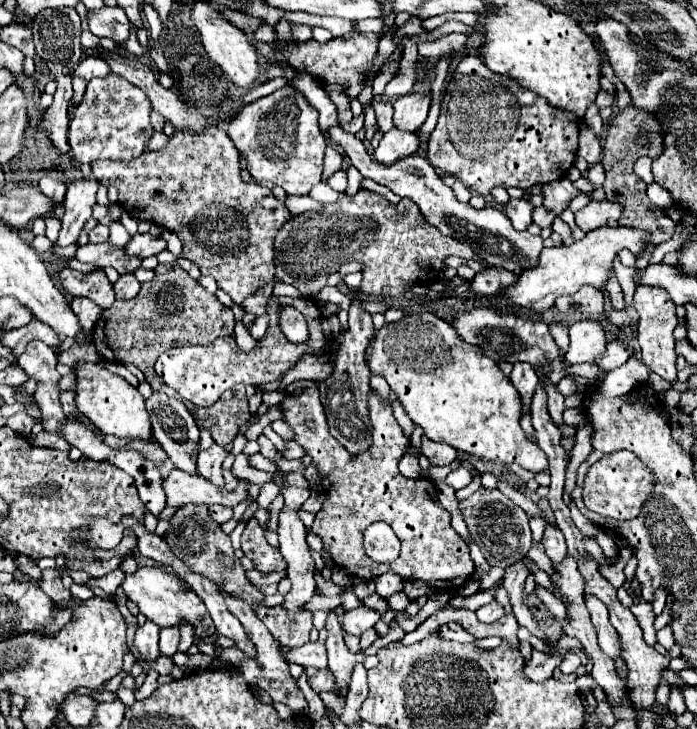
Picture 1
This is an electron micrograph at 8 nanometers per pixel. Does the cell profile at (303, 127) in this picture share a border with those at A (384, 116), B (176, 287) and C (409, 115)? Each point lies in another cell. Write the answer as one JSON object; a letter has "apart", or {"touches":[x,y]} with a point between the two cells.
{"A":"apart","B":"apart","C":"apart"}

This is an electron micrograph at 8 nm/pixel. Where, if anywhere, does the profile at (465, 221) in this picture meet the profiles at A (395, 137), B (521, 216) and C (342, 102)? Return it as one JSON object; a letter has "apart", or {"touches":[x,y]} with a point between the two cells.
{"A":{"touches":[388,164]},"B":{"touches":[512,223]},"C":{"touches":[336,108]}}

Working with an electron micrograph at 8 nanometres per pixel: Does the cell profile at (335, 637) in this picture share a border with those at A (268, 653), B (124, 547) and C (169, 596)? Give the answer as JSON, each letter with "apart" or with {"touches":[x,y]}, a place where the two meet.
{"A":"apart","B":"apart","C":"apart"}

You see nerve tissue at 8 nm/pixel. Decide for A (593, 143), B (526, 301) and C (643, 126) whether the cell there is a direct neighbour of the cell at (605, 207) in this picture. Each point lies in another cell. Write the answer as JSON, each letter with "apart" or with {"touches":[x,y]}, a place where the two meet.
{"A":"apart","B":{"touches":[600,227]},"C":{"touches":[616,202]}}

